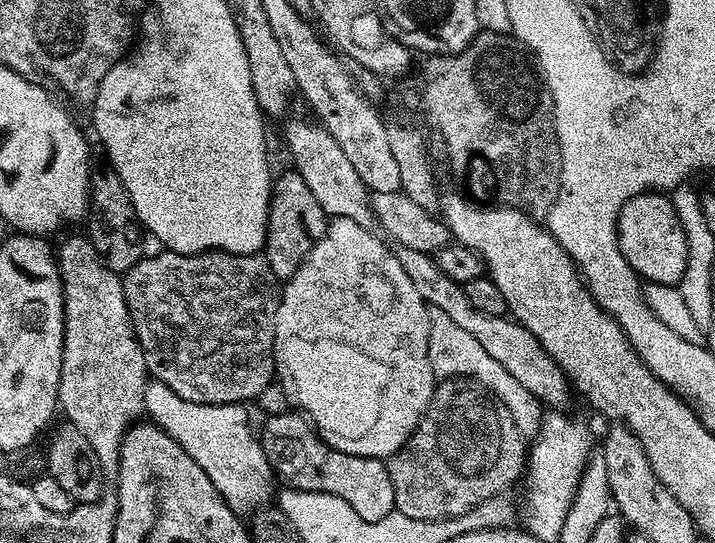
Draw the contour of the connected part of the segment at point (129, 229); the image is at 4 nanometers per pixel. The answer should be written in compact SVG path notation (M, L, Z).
M114 170L91 173L88 181L88 215L86 217L86 235L92 241L94 250L101 262L117 274L123 274L133 268L142 258L142 225L130 202L130 194L122 178Z

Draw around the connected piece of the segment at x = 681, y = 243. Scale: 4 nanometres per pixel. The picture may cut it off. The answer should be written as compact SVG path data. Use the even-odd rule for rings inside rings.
M647 191L630 198L622 206L616 223L616 237L618 246L622 250L622 258L630 262L630 266L636 271L637 276L643 278L649 284L678 285L686 270L687 246L686 236L683 234L682 225L675 213L675 206L667 195L659 191Z

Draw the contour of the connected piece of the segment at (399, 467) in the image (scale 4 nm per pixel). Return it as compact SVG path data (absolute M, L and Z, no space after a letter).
M453 376L437 383L430 406L418 422L414 434L393 456L387 457L390 482L394 482L395 511L415 520L446 520L449 516L477 508L490 498L507 493L507 488L526 468L526 437L514 426L510 410L493 392L466 376Z

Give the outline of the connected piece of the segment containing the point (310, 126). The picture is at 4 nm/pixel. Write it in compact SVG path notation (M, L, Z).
M315 119L292 120L284 128L284 140L288 143L288 152L292 155L291 167L310 186L318 206L322 206L329 218L350 218L354 222L368 226L373 223L372 205L367 186L358 178L353 164L342 154L342 146L330 138L323 124Z

